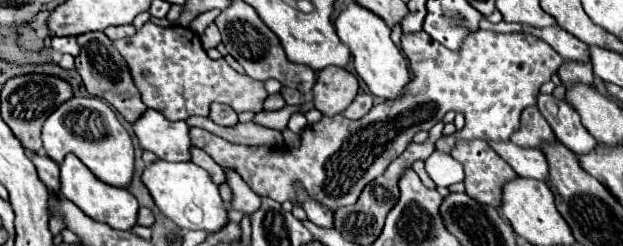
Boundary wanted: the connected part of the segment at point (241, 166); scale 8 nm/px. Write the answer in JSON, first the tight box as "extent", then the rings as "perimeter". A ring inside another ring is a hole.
{"extent":[192,31,564,211],"perimeter":[[[478,31],[466,37],[460,51],[450,51],[428,33],[410,33],[402,37],[402,51],[414,69],[408,91],[398,99],[374,105],[362,119],[352,121],[344,115],[322,117],[302,131],[300,149],[278,151],[272,147],[234,145],[204,129],[192,127],[192,145],[204,149],[218,165],[234,169],[254,193],[272,197],[278,203],[296,199],[292,181],[300,181],[330,211],[352,205],[374,177],[382,175],[390,161],[398,157],[418,131],[432,129],[448,111],[462,111],[466,125],[436,141],[436,151],[450,153],[458,141],[508,141],[520,129],[520,113],[536,105],[542,83],[564,65],[564,59],[532,33],[492,33]],[[448,69],[448,71],[438,71]]]}

